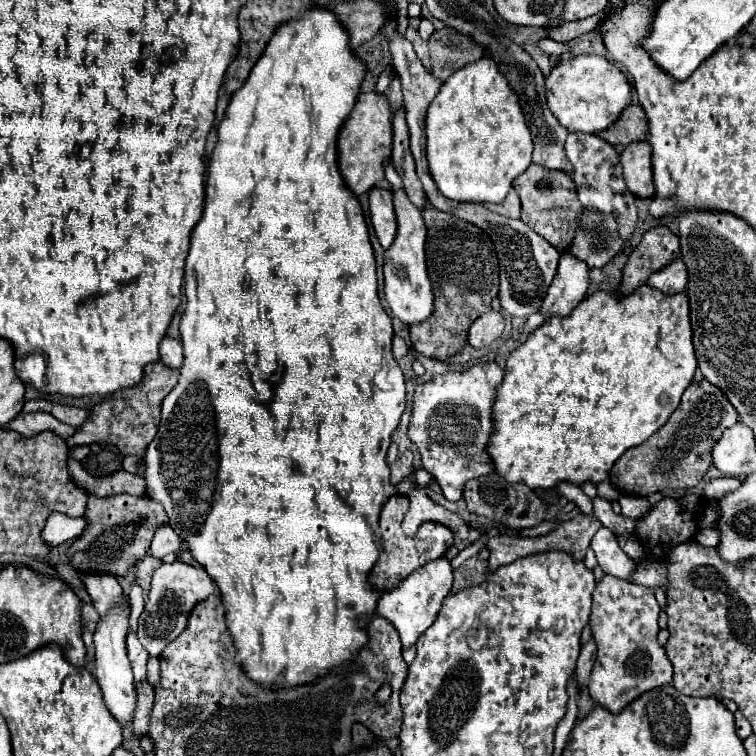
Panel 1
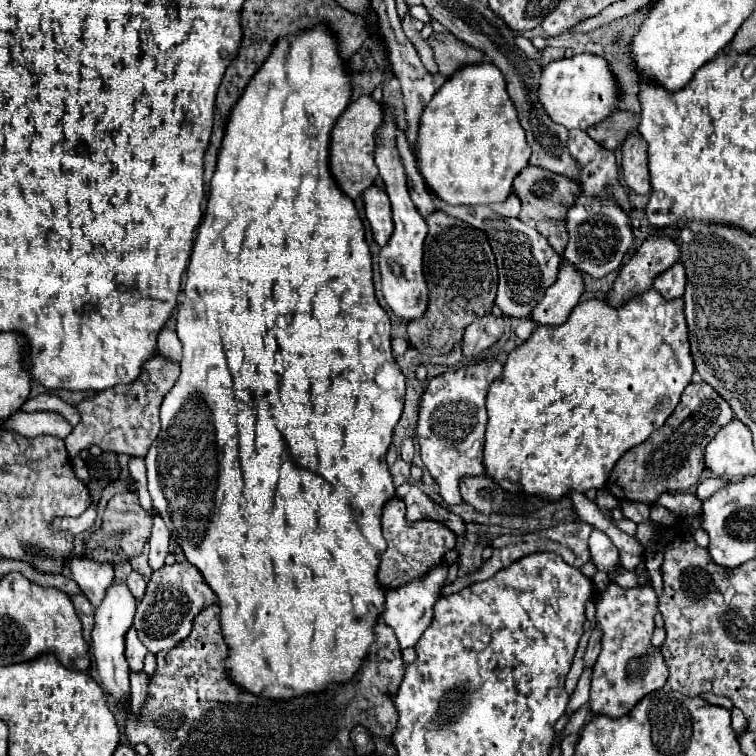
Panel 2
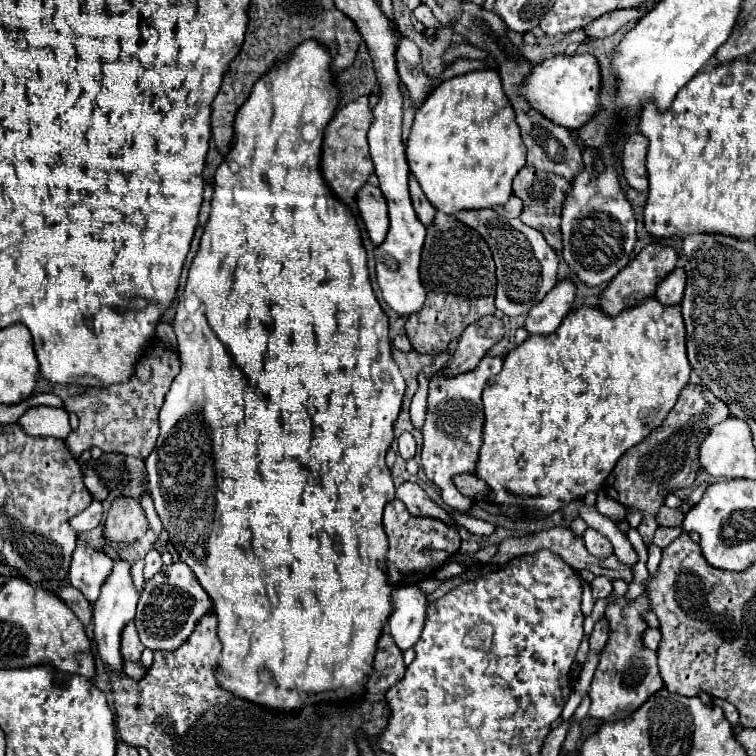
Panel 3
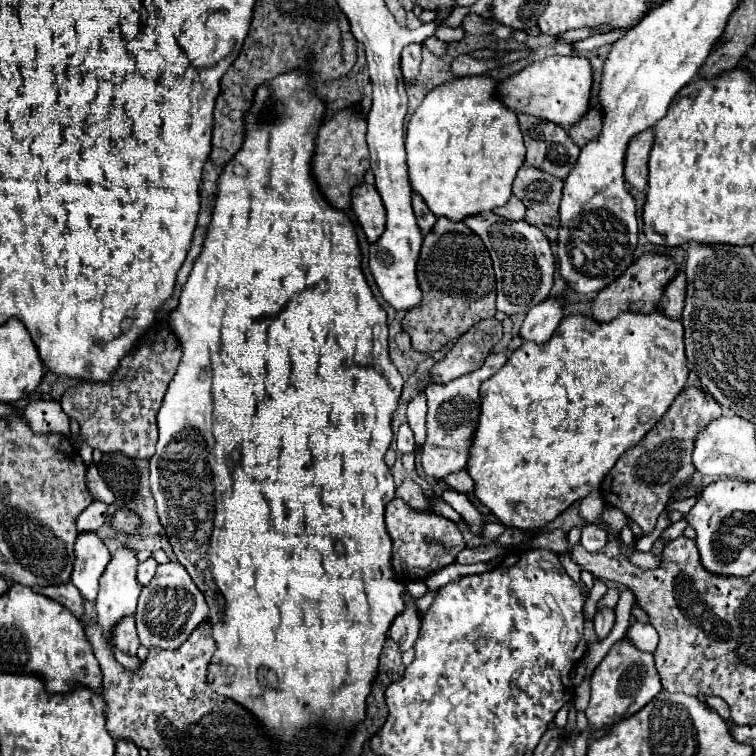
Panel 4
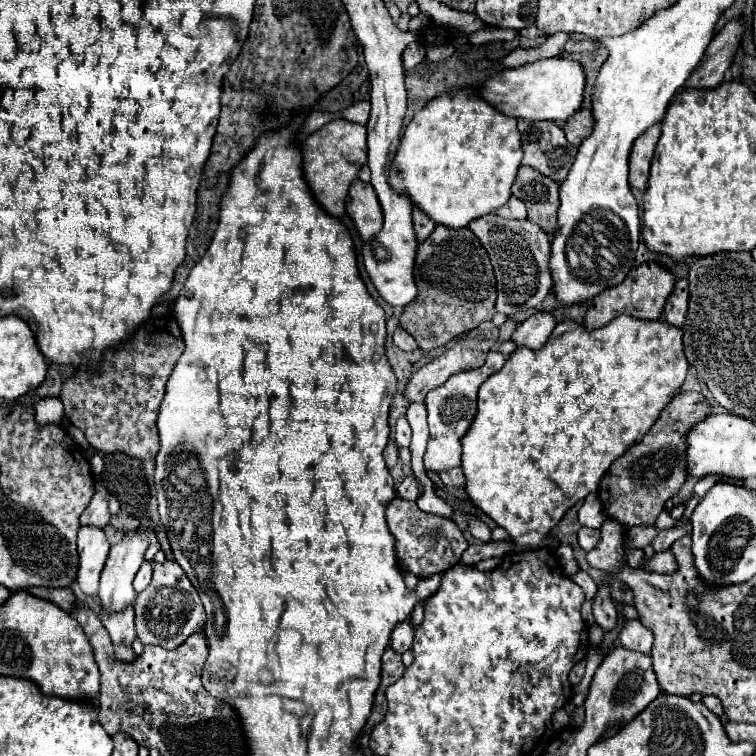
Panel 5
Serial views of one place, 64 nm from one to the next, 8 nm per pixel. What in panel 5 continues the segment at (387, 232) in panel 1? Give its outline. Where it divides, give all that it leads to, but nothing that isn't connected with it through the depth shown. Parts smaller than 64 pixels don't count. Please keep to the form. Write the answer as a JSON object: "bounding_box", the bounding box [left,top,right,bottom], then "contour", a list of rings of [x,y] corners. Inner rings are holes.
{"bounding_box":[348,180,382,242],"contour":[[[356,180],[350,186],[350,194],[348,194],[348,216],[352,216],[360,236],[368,242],[372,240],[380,230],[382,230],[382,208],[378,202],[378,196],[372,188],[372,184]]]}

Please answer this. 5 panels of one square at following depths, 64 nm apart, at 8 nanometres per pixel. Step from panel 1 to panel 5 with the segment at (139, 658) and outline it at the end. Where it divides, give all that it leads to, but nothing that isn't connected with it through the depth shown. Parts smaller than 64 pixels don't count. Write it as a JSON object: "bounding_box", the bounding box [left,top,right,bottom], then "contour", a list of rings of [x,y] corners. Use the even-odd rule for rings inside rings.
{"bounding_box":[100,608,136,648],"contour":[[[128,608],[126,612],[120,612],[118,616],[100,616],[100,618],[102,618],[102,624],[106,626],[114,644],[124,644],[124,646],[132,648],[132,644],[136,640],[132,608]]]}

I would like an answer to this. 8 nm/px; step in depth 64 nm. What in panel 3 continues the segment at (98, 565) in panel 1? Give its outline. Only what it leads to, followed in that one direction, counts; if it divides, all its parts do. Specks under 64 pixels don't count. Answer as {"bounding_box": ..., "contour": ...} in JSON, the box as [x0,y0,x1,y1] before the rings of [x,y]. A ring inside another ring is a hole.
{"bounding_box":[104,496,148,546],"contour":[[[118,496],[112,500],[104,522],[104,538],[116,546],[132,546],[148,530],[146,514],[138,500]]]}

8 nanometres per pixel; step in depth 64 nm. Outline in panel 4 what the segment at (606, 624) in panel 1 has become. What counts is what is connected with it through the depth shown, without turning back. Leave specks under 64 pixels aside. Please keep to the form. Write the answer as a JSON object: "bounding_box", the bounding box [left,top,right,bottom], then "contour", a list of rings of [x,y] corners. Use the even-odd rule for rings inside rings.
{"bounding_box":[586,638,662,728],"contour":[[[628,638],[618,640],[610,648],[604,660],[596,666],[590,686],[592,686],[592,694],[590,694],[590,706],[586,708],[586,716],[592,728],[610,726],[614,722],[620,722],[636,714],[646,702],[650,702],[662,690],[662,684],[654,666],[654,656],[650,652],[638,650]]]}

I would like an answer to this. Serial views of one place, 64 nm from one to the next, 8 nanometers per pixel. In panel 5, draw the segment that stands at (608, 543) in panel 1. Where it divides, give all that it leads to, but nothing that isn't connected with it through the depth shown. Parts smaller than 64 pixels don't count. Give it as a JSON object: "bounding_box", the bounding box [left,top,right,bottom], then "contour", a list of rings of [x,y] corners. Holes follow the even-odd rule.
{"bounding_box":[578,528,600,552],"contour":[[[580,528],[580,532],[578,532],[578,544],[588,552],[588,550],[592,550],[596,544],[600,542],[600,530],[596,530],[596,528]]]}

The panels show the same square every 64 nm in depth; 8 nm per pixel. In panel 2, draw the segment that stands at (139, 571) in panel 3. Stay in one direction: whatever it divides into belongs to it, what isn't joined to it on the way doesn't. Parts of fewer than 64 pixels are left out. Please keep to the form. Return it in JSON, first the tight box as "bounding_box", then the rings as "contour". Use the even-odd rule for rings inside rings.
{"bounding_box":[126,572,146,604],"contour":[[[132,572],[132,574],[128,576],[128,580],[126,580],[126,584],[128,584],[128,588],[130,588],[130,592],[134,594],[134,598],[136,598],[136,602],[140,604],[140,598],[144,596],[144,590],[146,590],[146,582],[142,580],[142,576],[140,576],[138,572]]]}

